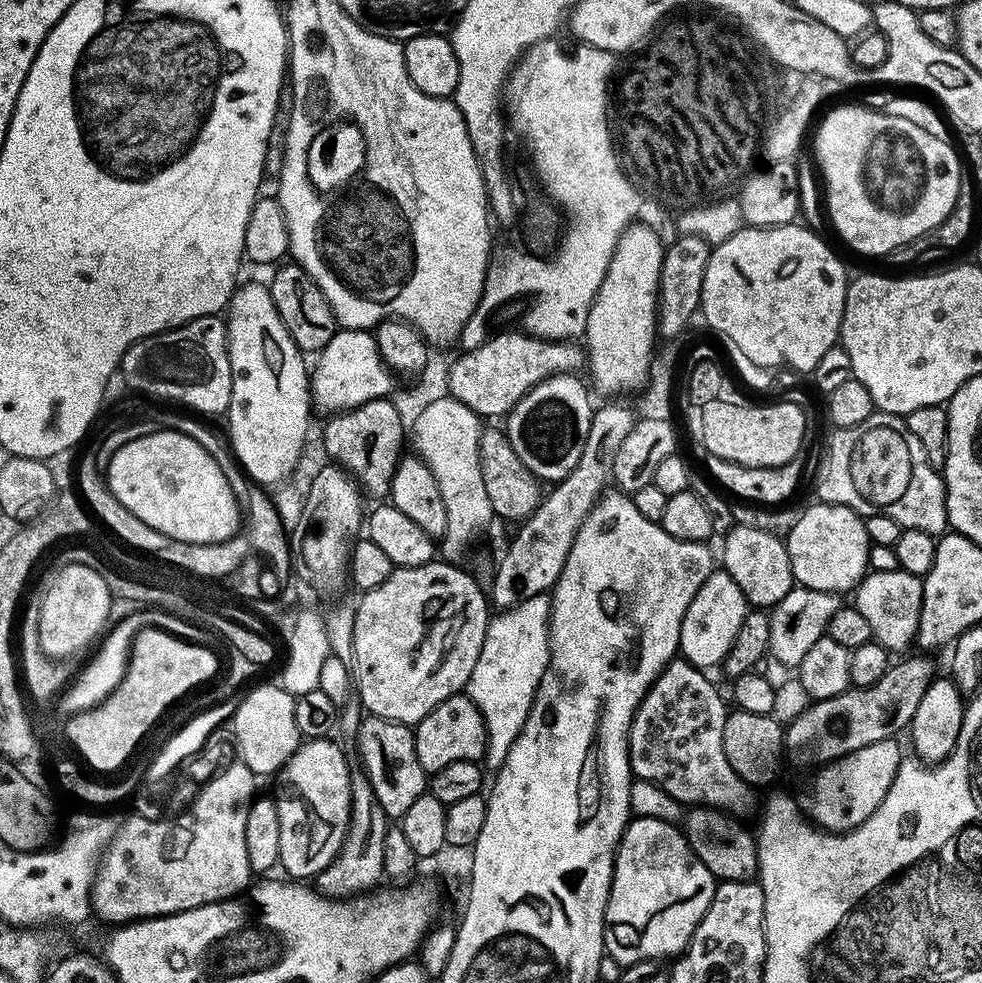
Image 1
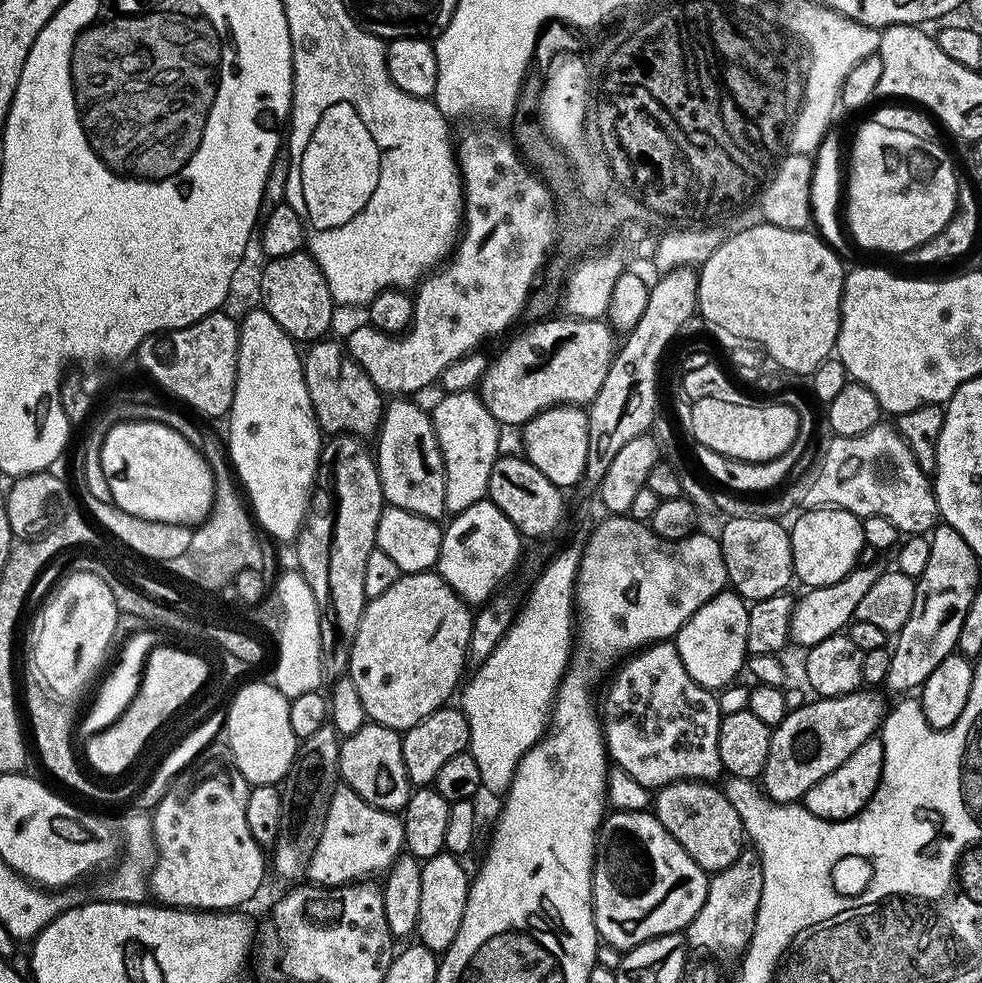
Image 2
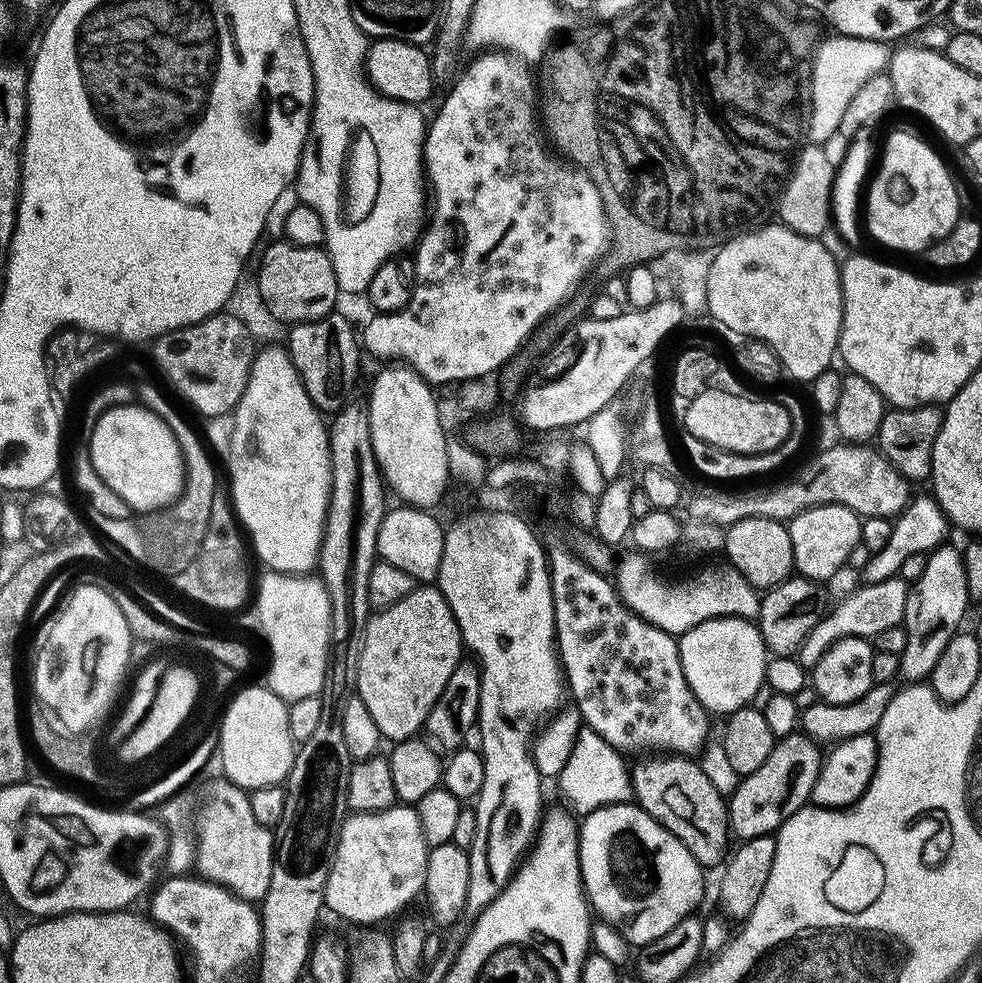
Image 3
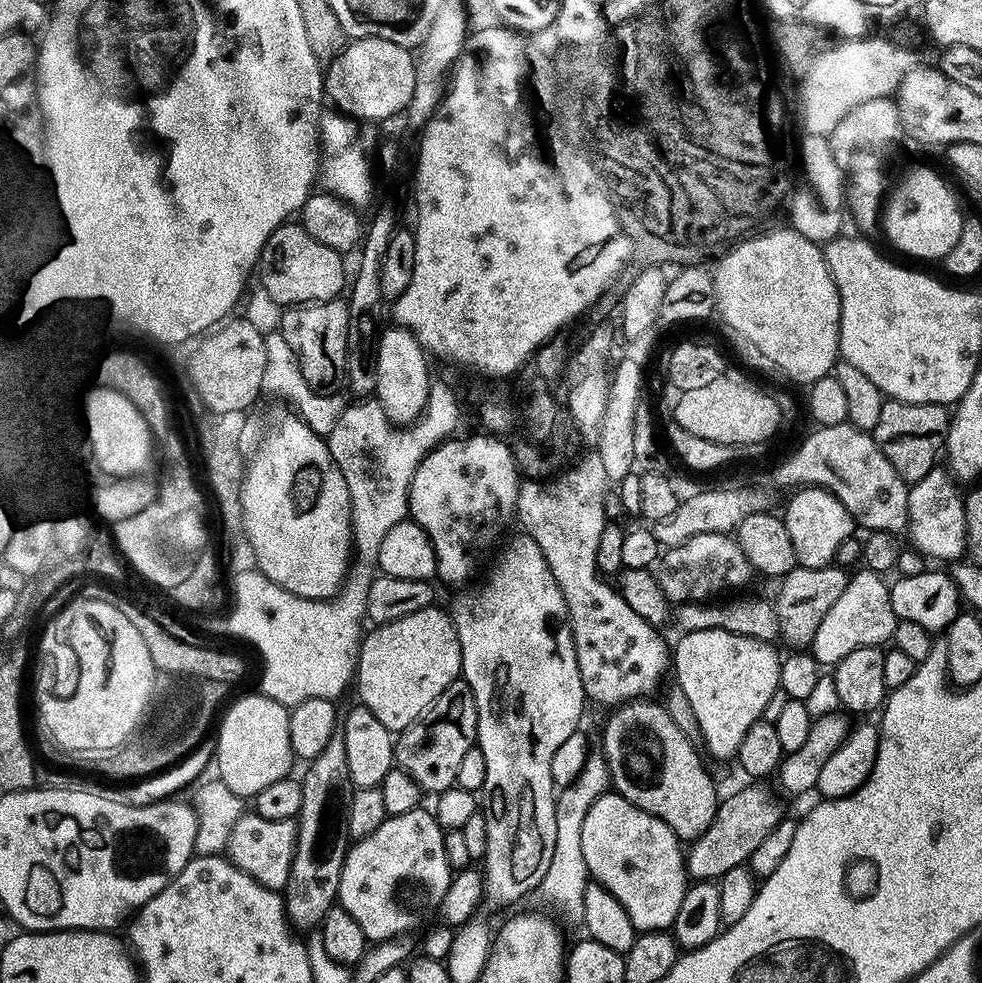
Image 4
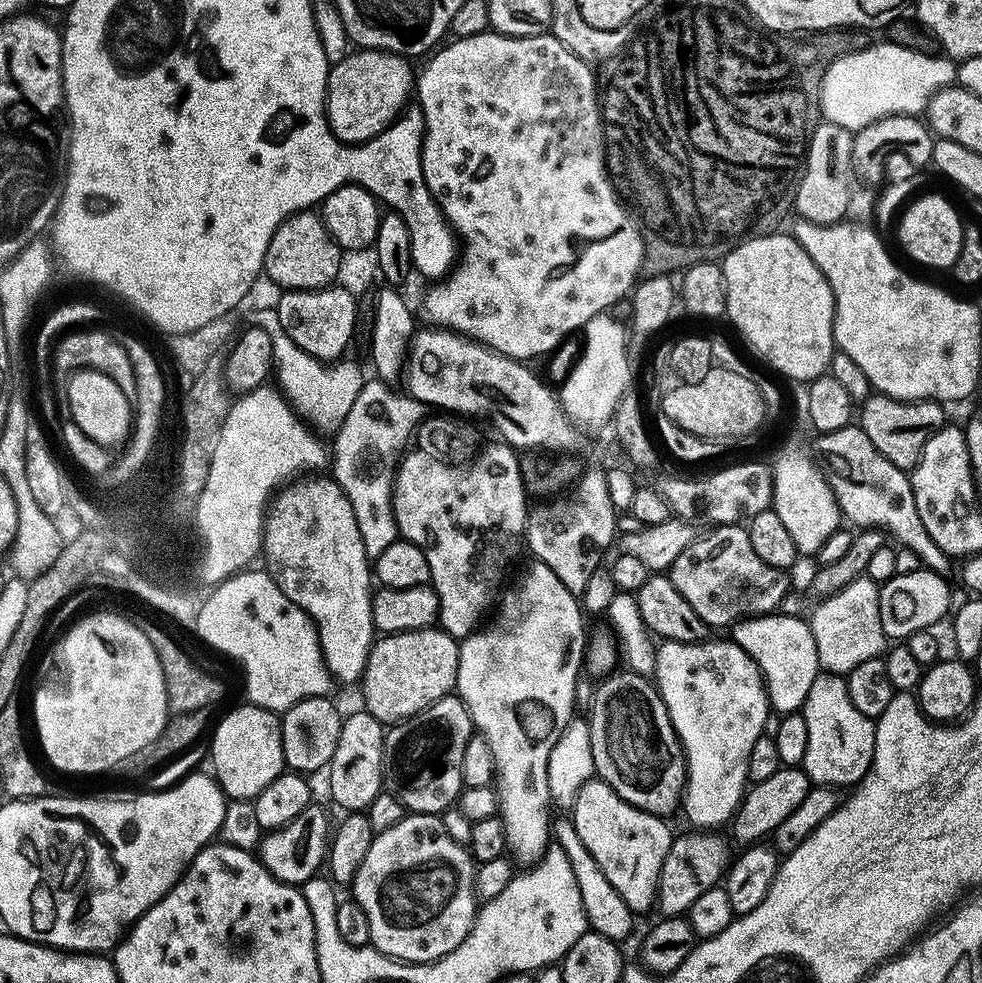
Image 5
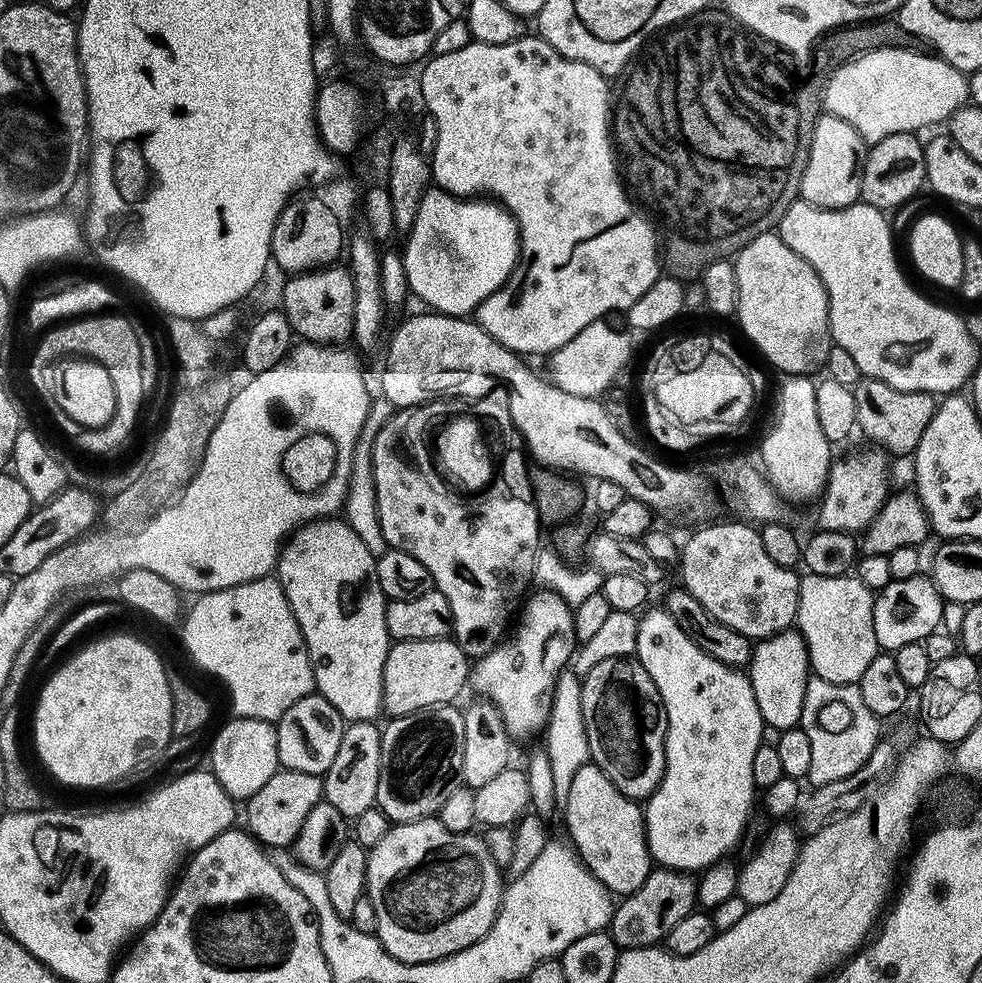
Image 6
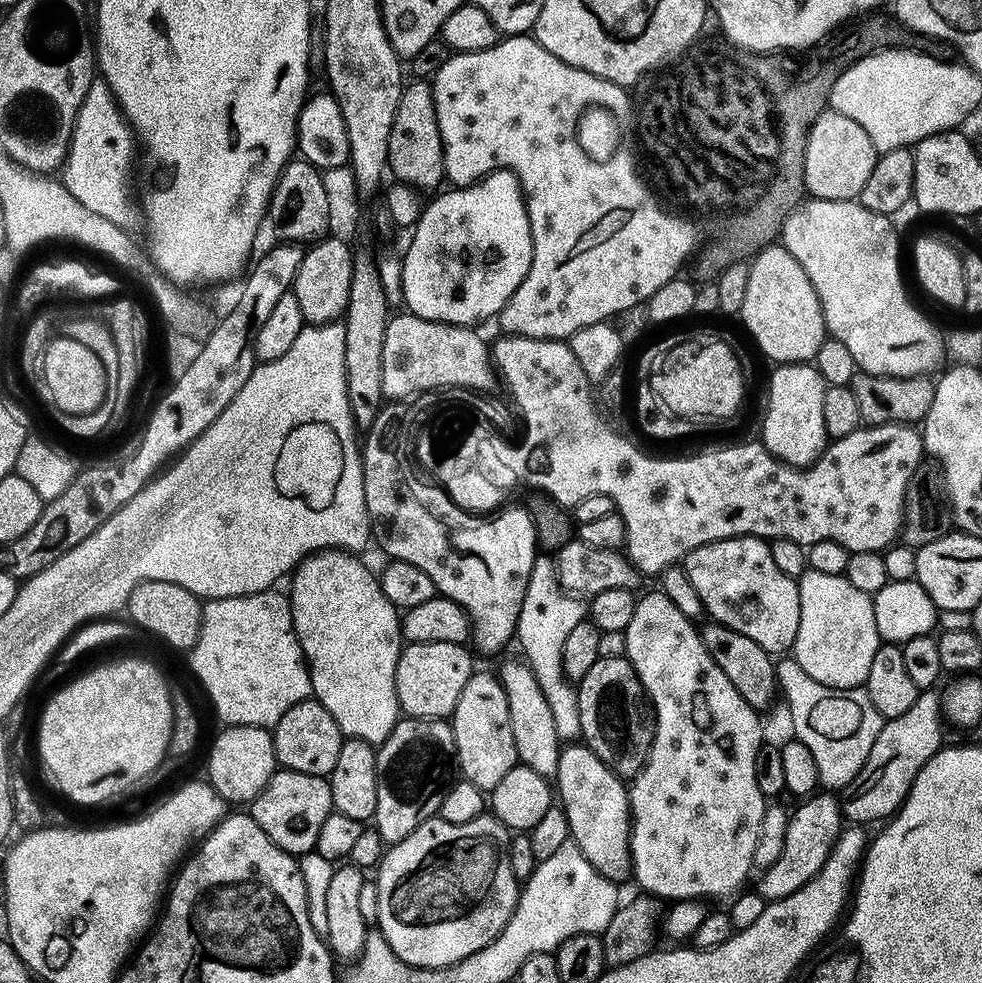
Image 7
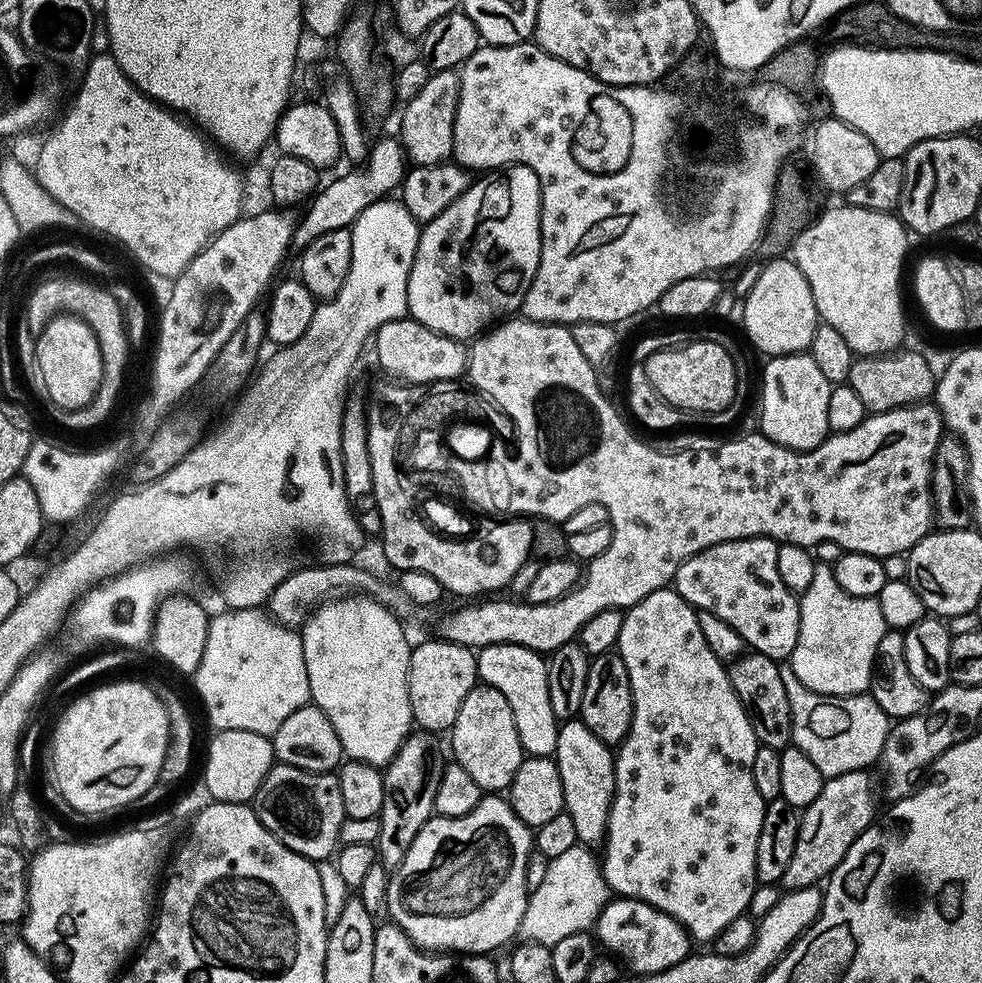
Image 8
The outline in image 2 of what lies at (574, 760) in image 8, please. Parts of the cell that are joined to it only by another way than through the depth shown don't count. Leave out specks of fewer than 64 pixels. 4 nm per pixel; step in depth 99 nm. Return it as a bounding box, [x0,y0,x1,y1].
[592,810,709,950]

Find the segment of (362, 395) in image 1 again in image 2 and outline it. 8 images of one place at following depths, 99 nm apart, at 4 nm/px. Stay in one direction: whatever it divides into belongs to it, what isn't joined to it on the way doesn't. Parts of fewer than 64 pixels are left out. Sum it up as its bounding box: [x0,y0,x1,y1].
[346,128,558,394]

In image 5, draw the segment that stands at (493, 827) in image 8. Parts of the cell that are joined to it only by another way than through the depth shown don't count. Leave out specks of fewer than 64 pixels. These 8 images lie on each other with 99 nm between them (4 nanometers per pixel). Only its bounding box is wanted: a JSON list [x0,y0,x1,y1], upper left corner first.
[350,814,478,964]

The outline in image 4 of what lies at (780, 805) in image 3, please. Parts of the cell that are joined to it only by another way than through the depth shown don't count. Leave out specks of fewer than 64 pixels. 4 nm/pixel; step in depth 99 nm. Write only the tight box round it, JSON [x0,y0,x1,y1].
[686,788,785,882]

